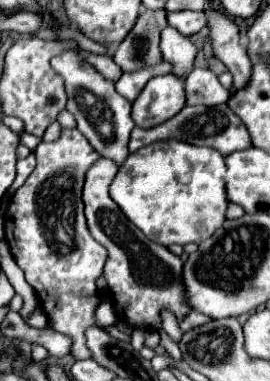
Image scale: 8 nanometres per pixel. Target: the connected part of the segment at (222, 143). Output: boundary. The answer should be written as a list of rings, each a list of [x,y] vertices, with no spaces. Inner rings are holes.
[[[224,103],[224,105],[214,105],[214,107],[206,107],[206,105],[196,105],[196,107],[184,107],[178,115],[174,115],[172,119],[150,127],[150,129],[142,129],[136,127],[130,135],[130,153],[138,151],[144,145],[150,145],[154,141],[164,141],[164,139],[178,139],[196,147],[212,147],[222,155],[230,155],[232,151],[240,151],[240,149],[248,149],[252,147],[250,143],[250,135],[244,127],[244,123],[240,121],[240,117],[236,117],[236,113]]]

